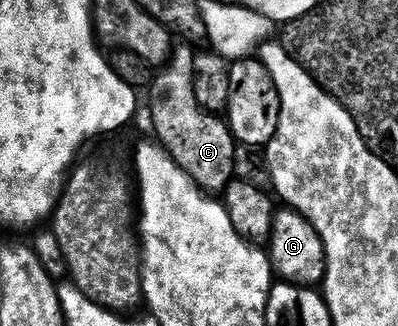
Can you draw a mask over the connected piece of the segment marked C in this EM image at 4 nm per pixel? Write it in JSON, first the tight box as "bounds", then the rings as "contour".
{"bounds":[148,42,239,194],"contour":[[[181,42],[174,47],[167,63],[154,75],[152,85],[148,89],[149,116],[153,119],[153,132],[158,136],[154,137],[169,156],[206,192],[221,194],[235,178],[236,172],[233,171],[237,168],[239,145],[234,140],[233,131],[230,130],[228,123],[220,115],[208,112],[199,104],[199,98],[195,98],[194,55],[195,48],[192,43]]]}

